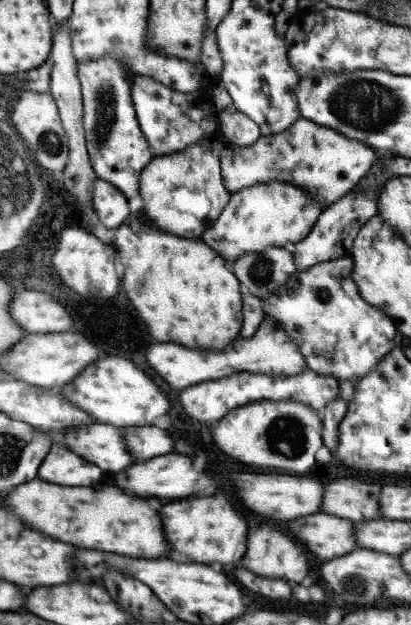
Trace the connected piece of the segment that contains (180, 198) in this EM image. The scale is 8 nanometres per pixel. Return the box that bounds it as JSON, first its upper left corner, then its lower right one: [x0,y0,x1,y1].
[137,127,230,238]

